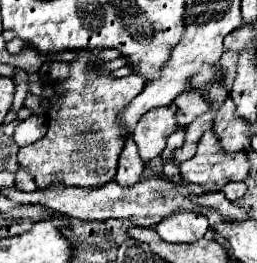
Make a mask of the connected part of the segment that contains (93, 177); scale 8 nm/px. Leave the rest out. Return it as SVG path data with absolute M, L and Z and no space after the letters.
M76 51L76 61L70 63L72 77L56 85L68 89L58 91L50 99L48 133L18 151L20 165L34 175L40 189L48 189L52 183L64 183L68 187L100 187L116 177L116 163L124 139L128 139L128 135L120 135L118 115L144 89L144 79L140 75L122 79L92 75L100 67L94 65L96 53L98 51Z

